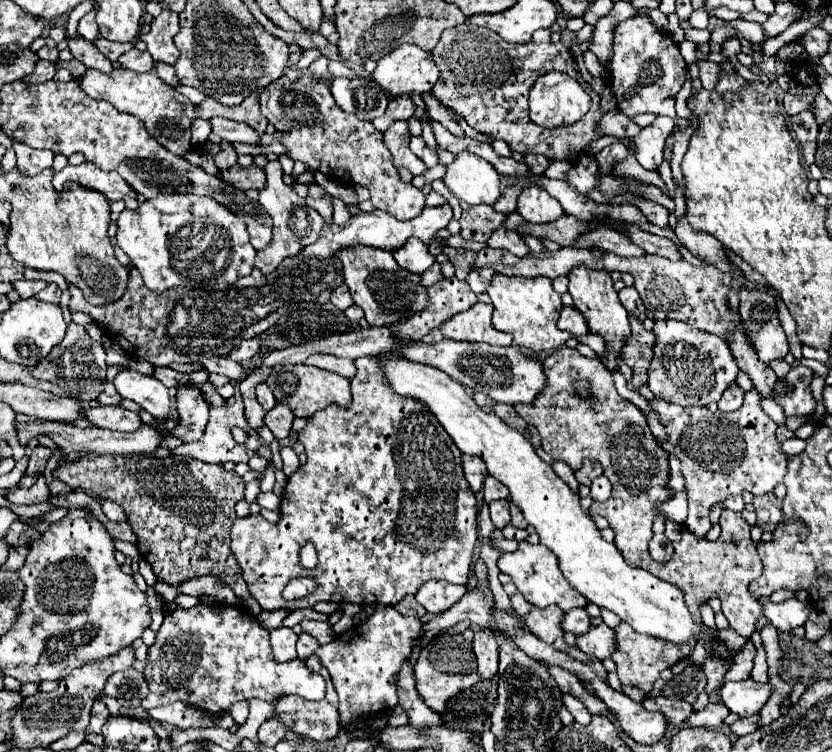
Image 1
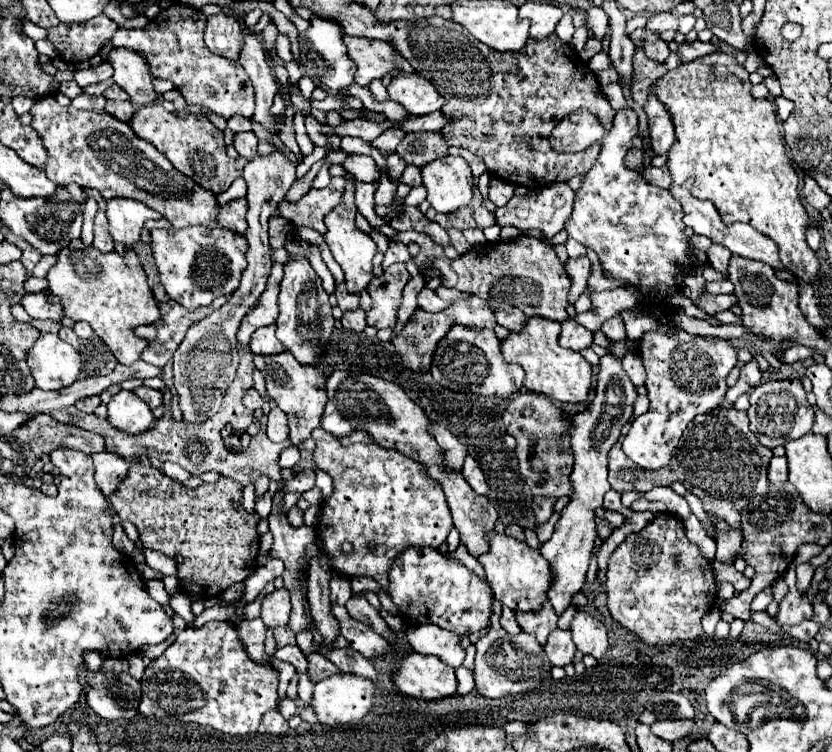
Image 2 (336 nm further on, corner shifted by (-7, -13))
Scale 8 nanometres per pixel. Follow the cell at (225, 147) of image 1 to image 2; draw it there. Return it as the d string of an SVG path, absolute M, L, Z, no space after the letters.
M236 198L236 200L228 202L222 208L222 212L218 214L218 226L230 228L232 232L238 232L238 234L244 234L244 230L246 230L246 210L248 210L246 198Z

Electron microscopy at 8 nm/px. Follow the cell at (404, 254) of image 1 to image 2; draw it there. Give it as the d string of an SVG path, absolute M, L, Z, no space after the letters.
M390 242L386 254L384 254L384 260L382 260L382 268L388 268L390 264L394 262L408 262L412 256L408 252L408 246L400 244L400 242Z

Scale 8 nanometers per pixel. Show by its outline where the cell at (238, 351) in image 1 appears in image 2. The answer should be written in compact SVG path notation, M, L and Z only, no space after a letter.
M270 324L270 326L258 328L258 330L252 334L252 342L250 342L252 354L272 356L272 354L280 354L280 352L284 350L284 348L282 348L282 342L276 338L274 330L276 330L276 326Z

